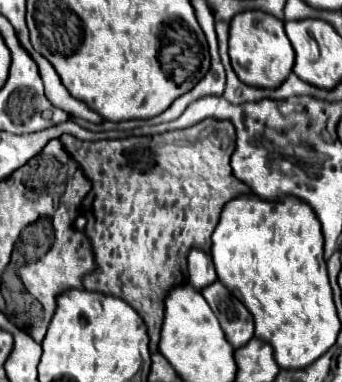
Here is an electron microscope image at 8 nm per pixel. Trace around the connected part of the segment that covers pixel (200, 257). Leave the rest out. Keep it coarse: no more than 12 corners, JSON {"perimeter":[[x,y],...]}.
{"perimeter":[[203,250],[189,252],[189,282],[201,290],[217,280]]}

